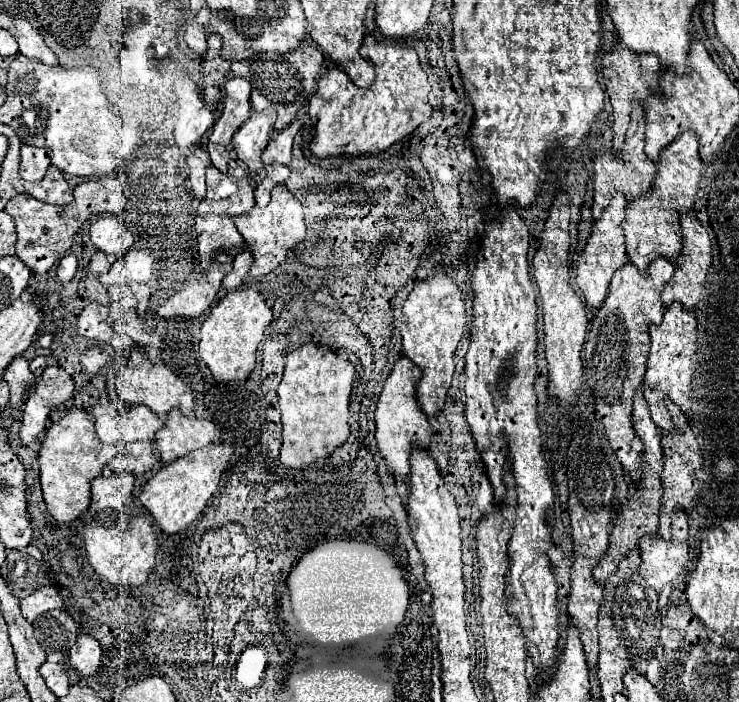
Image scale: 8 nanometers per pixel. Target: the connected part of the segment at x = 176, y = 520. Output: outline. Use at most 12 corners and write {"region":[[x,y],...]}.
{"region":[[209,444],[155,472],[139,494],[165,534],[217,490],[233,446]]}

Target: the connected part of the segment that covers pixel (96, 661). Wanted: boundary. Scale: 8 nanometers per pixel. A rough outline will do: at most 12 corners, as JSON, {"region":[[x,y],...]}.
{"region":[[79,634],[69,662],[83,678],[101,664],[101,646]]}

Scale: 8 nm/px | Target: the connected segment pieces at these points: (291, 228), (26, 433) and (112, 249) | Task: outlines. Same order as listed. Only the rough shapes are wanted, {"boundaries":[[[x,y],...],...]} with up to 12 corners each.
{"boundaries":[[[283,184],[269,206],[237,216],[265,276],[305,240],[303,206]],[[47,366],[29,394],[19,430],[31,444],[51,410],[73,396],[73,378]],[[117,218],[91,224],[91,242],[115,262],[133,248]]]}

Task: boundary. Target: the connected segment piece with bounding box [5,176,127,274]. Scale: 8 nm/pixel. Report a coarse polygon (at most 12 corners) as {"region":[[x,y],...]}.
{"region":[[113,176],[83,182],[69,206],[27,194],[5,212],[15,254],[35,274],[63,258],[91,216],[127,202]]}

